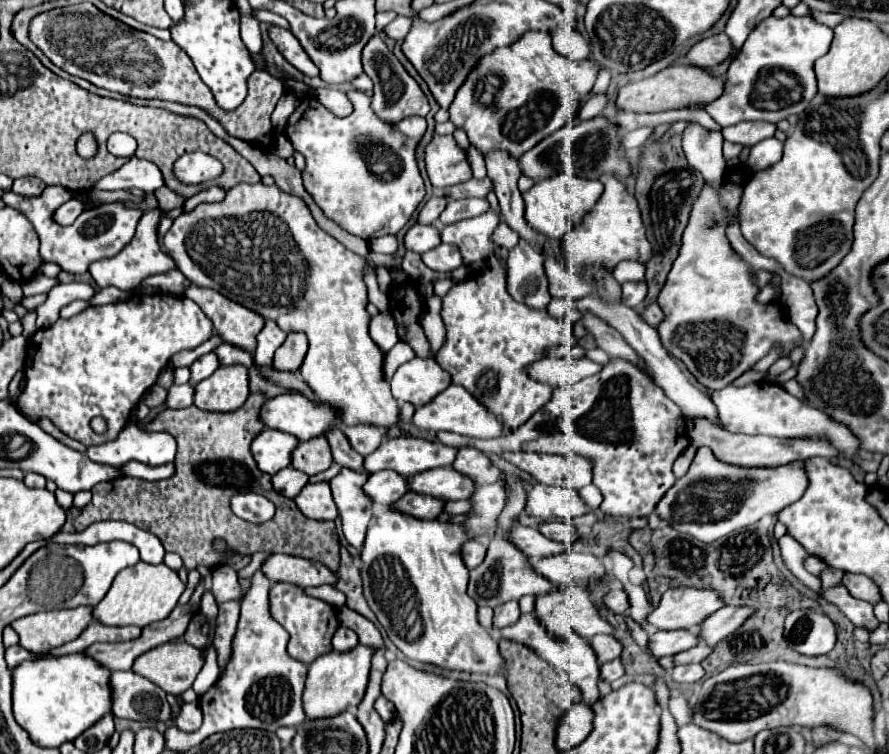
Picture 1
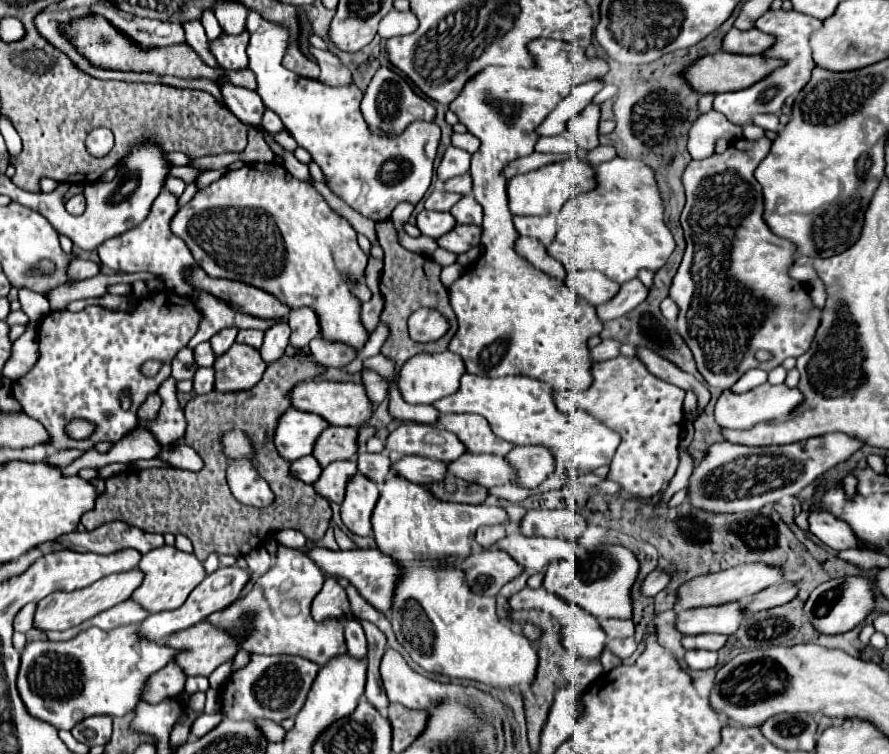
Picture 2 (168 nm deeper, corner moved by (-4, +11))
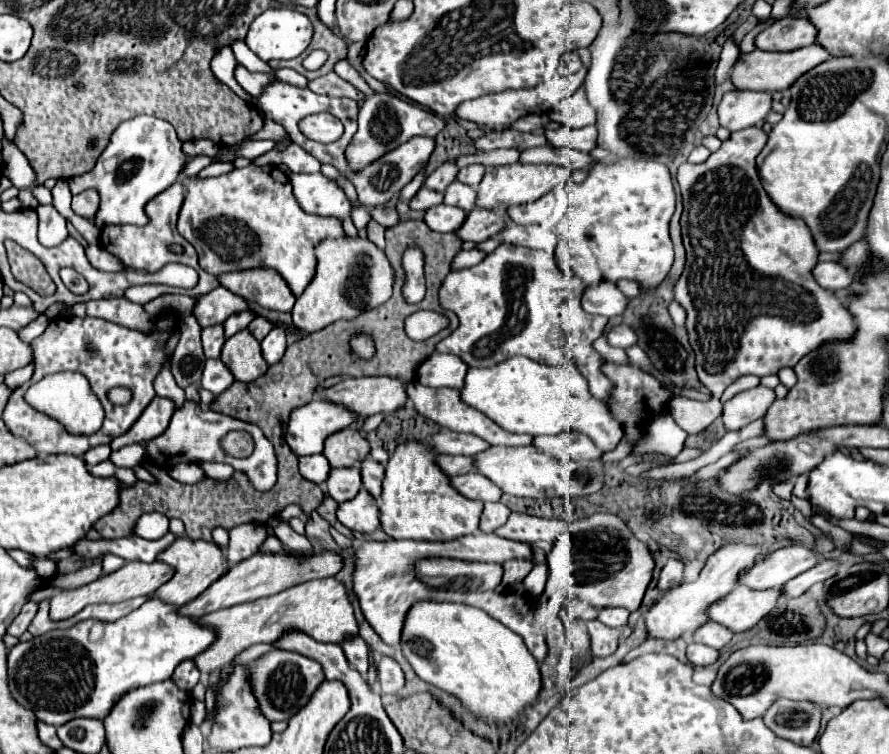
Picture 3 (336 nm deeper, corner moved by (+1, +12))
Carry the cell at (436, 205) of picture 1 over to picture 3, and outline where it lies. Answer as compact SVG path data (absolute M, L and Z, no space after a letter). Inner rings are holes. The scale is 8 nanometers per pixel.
M471 164L471 166L465 166L465 168L459 170L457 182L467 184L467 186L477 186L477 184L481 182L483 174L485 174L485 166L481 166L481 164Z

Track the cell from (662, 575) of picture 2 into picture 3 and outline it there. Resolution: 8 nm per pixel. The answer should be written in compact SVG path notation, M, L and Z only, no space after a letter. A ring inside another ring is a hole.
M669 560L669 562L663 566L661 574L659 574L657 588L659 588L659 590L669 590L669 588L681 584L681 580L683 580L683 562L679 562L679 560Z

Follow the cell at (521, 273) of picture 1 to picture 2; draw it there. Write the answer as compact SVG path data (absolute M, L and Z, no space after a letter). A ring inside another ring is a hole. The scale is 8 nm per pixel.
M536 215L536 217L514 217L514 227L520 235L532 235L540 243L550 245L556 235L556 217L554 215Z

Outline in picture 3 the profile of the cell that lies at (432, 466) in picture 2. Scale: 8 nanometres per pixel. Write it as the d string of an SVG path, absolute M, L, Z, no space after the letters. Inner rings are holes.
M439 454L439 456L437 456L437 466L439 466L441 470L445 470L447 476L467 474L467 472L473 470L471 456L445 456L445 454Z

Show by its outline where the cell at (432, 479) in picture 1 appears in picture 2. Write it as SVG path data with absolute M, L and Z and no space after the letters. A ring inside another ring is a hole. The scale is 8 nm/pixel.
M466 453L452 461L448 471L460 479L484 485L488 489L512 483L516 479L516 471L510 467L508 459L490 453Z

